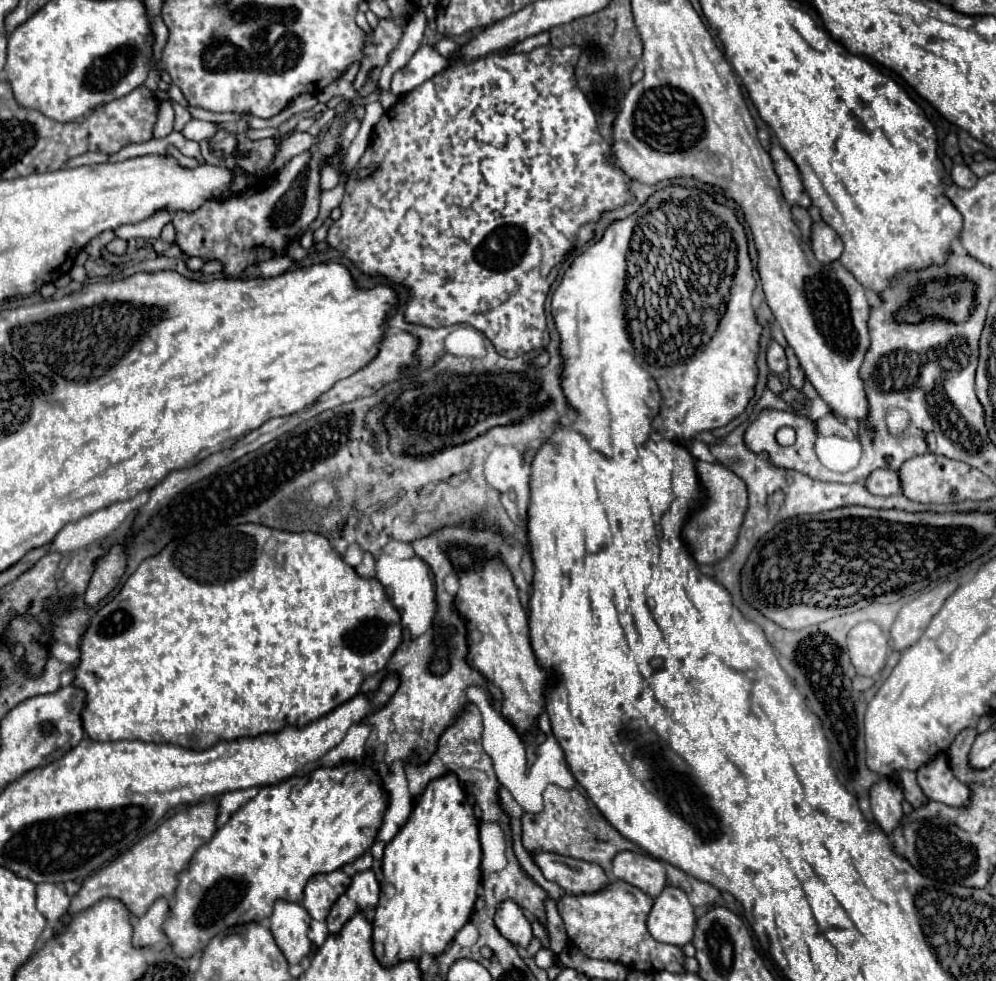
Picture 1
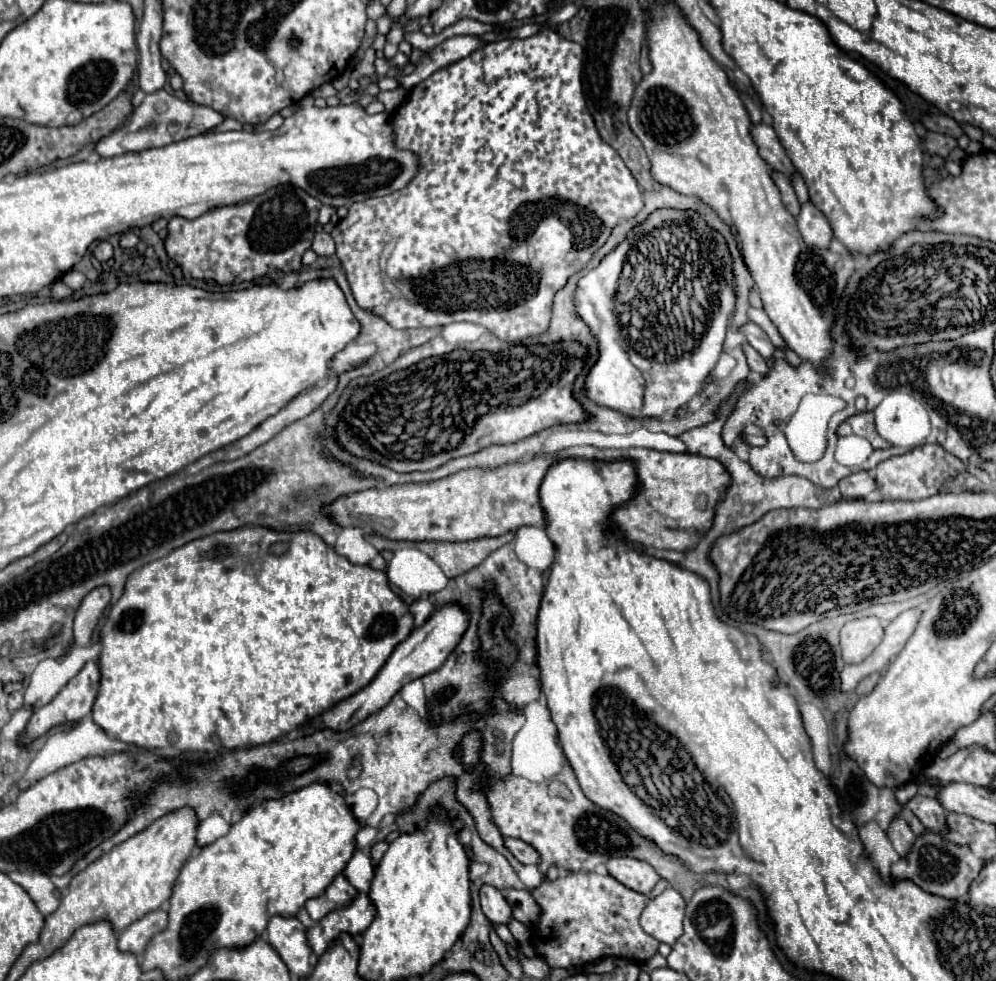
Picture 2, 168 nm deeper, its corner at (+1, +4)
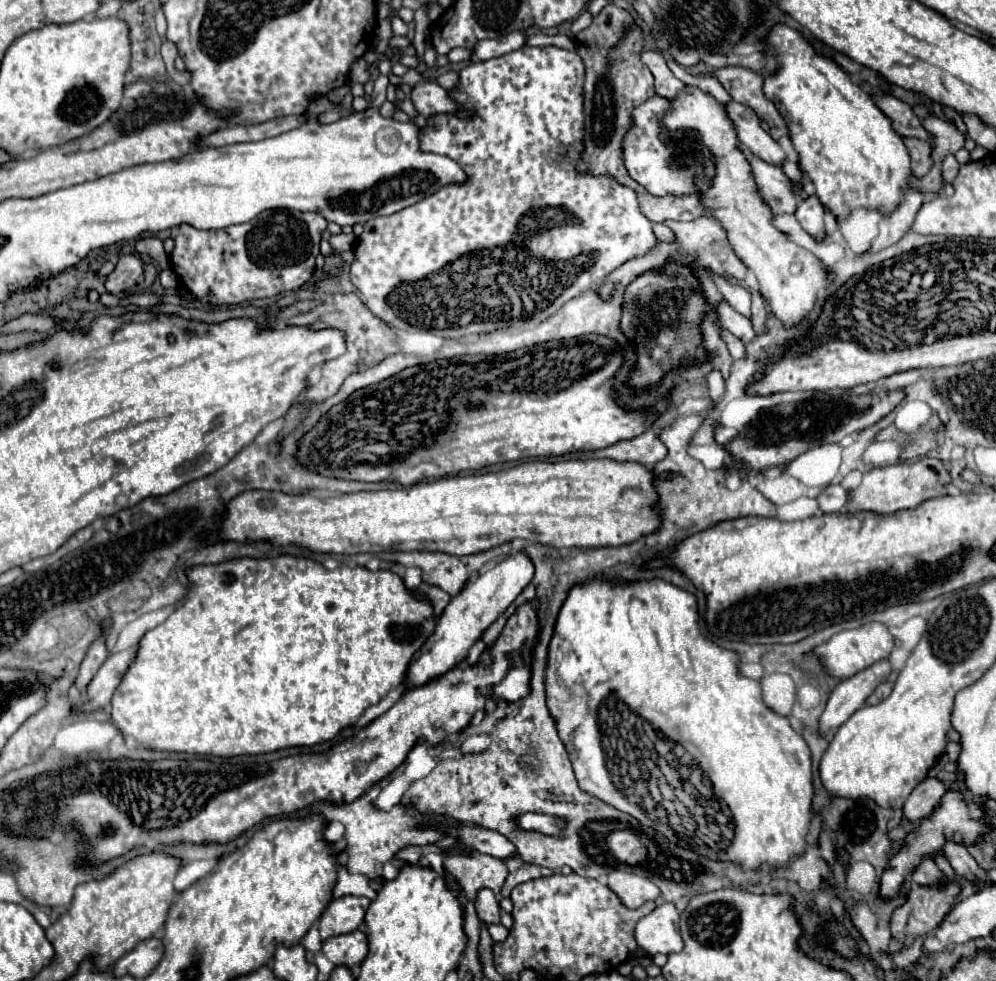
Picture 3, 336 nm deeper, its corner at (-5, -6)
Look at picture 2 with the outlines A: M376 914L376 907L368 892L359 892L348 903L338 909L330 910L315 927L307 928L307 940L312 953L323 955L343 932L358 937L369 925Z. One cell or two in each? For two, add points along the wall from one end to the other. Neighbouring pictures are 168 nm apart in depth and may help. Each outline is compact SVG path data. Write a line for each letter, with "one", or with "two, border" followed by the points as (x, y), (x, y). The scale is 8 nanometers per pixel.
A: one

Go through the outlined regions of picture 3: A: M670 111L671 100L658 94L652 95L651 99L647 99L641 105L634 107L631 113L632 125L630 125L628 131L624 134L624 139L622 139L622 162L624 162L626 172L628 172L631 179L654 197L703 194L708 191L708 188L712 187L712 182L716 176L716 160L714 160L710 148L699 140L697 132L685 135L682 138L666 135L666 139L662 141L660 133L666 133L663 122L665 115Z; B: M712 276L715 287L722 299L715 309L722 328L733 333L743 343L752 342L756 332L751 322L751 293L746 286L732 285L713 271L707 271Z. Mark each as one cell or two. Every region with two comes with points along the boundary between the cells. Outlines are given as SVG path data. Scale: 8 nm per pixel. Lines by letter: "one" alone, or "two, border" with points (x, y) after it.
A: one
B: two, border (722, 298), (738, 312), (750, 319)

